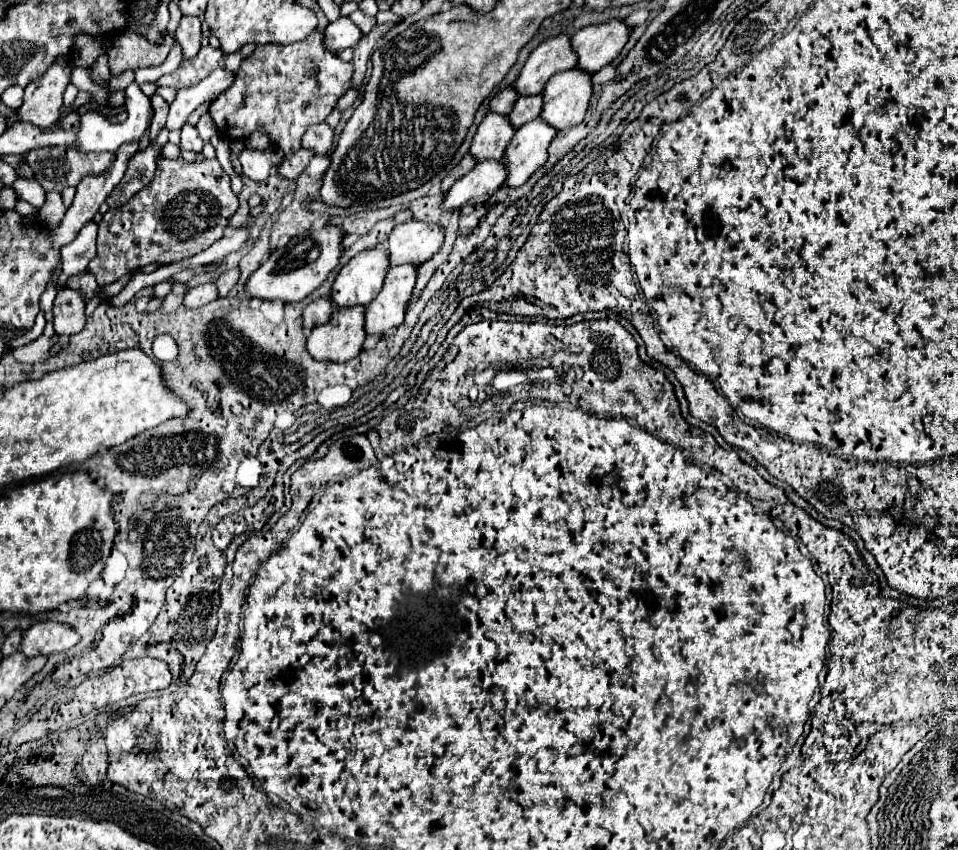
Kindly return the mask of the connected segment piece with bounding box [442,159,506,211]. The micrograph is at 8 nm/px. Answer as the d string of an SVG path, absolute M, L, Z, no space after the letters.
M494 159L480 161L468 175L460 177L450 187L450 191L442 201L442 207L448 211L454 211L464 205L480 205L494 191L502 187L504 179L506 179L504 161L494 161Z

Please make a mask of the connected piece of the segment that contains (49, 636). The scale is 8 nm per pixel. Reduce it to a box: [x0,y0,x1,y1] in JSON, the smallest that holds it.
[22,621,80,657]

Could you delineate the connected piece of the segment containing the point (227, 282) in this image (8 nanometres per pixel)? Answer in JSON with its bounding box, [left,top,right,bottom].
[216,269,240,297]

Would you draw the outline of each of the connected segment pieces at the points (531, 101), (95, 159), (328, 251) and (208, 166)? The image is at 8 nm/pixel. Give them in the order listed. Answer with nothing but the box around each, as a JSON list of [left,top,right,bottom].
[[508,95,542,129],[24,147,116,191],[246,227,342,303],[90,159,238,285]]

